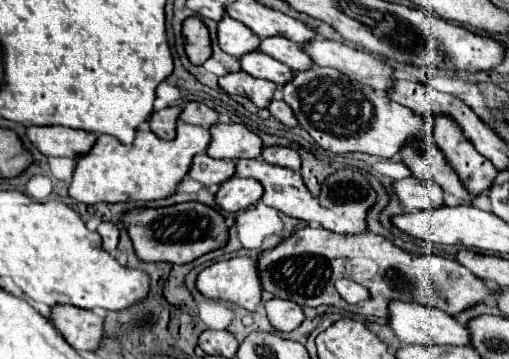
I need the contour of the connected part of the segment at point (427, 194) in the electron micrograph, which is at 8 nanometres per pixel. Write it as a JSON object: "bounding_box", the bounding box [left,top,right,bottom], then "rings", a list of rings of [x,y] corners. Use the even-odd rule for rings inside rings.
{"bounding_box":[394,177,444,211],"rings":[[[408,177],[402,181],[394,181],[394,191],[406,211],[438,209],[440,205],[444,205],[442,187],[434,181]]]}

